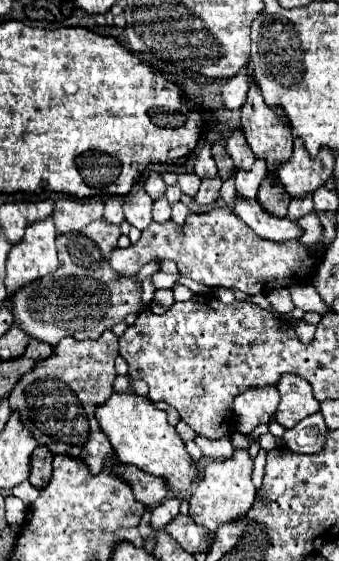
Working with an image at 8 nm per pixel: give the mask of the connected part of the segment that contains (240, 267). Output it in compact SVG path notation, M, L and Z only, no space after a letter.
M228 206L212 208L202 214L188 214L184 226L178 226L174 220L164 224L152 222L140 236L140 240L128 248L114 248L110 254L110 266L120 274L134 278L138 270L152 262L154 258L168 258L178 264L182 276L192 278L194 282L218 288L238 288L244 294L262 294L290 284L306 284L312 276L312 266L318 264L316 252L300 242L300 238L288 242L268 242L254 234L248 224L244 224Z

